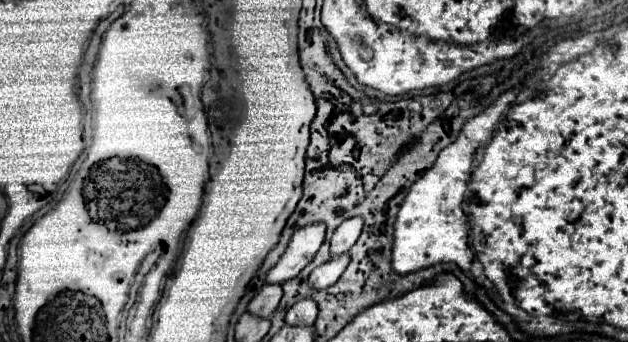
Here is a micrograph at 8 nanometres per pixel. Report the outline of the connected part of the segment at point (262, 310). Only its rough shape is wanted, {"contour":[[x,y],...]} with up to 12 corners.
{"contour":[[265,284],[249,302],[247,312],[269,318],[279,306],[283,290]]}

